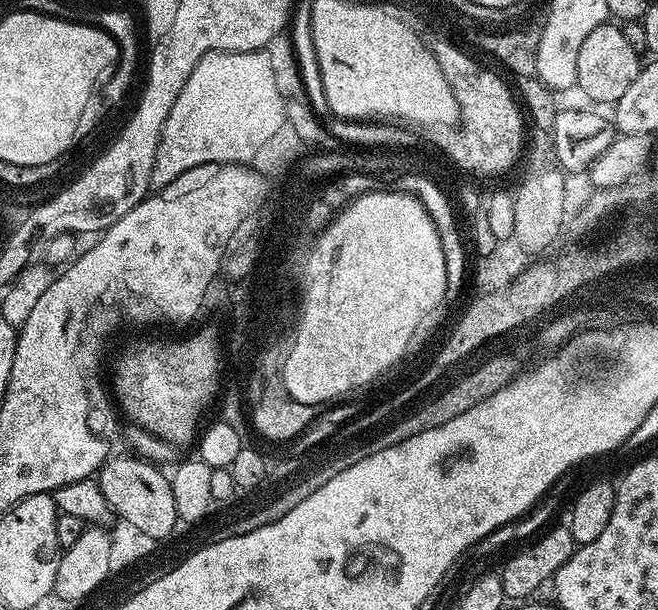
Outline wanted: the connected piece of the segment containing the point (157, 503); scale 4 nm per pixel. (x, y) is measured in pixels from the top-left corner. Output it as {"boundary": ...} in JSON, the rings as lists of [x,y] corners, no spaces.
{"boundary":[[[109,455],[98,473],[98,483],[109,509],[115,515],[117,512],[116,516],[121,521],[142,530],[157,542],[164,542],[164,539],[178,527],[171,479],[165,473],[163,476],[154,465],[147,464],[136,456],[116,455]]]}

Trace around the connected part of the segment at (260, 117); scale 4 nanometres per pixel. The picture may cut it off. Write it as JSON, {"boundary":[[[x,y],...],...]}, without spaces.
{"boundary":[[[264,50],[258,52],[207,52],[194,66],[166,126],[162,126],[162,138],[158,154],[154,158],[152,188],[159,190],[174,182],[186,170],[203,164],[243,164],[247,165],[258,150],[270,138],[282,132],[285,126],[285,97],[280,95],[274,78],[270,58]]]}

